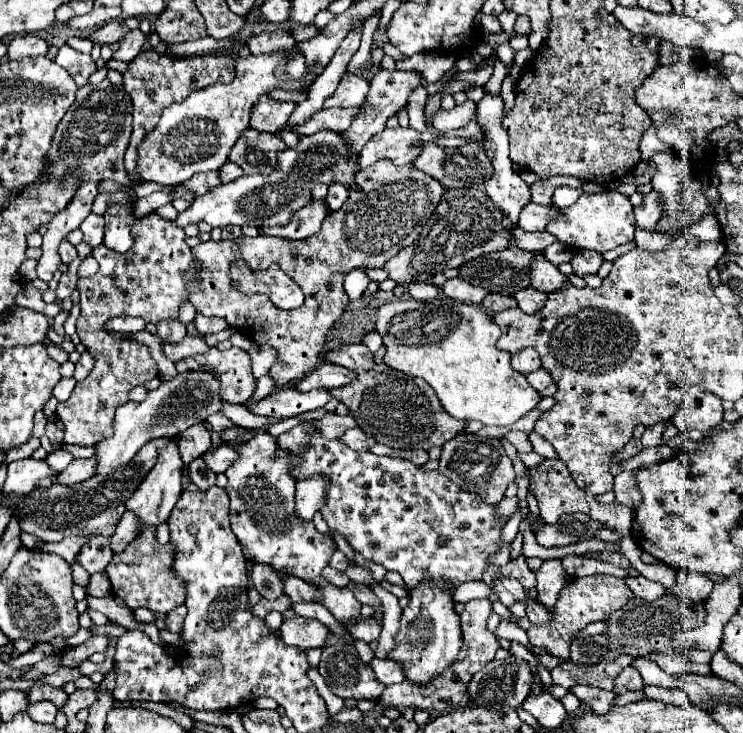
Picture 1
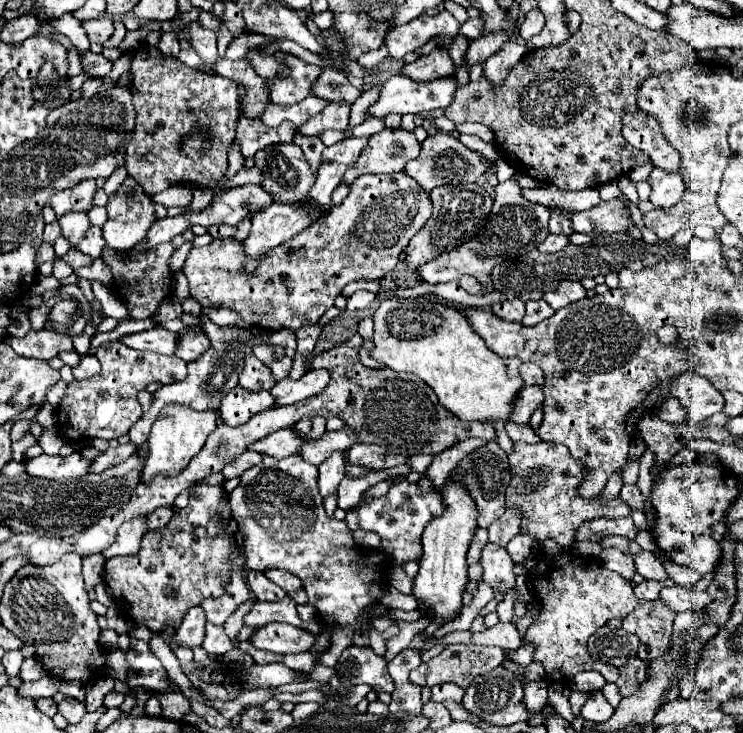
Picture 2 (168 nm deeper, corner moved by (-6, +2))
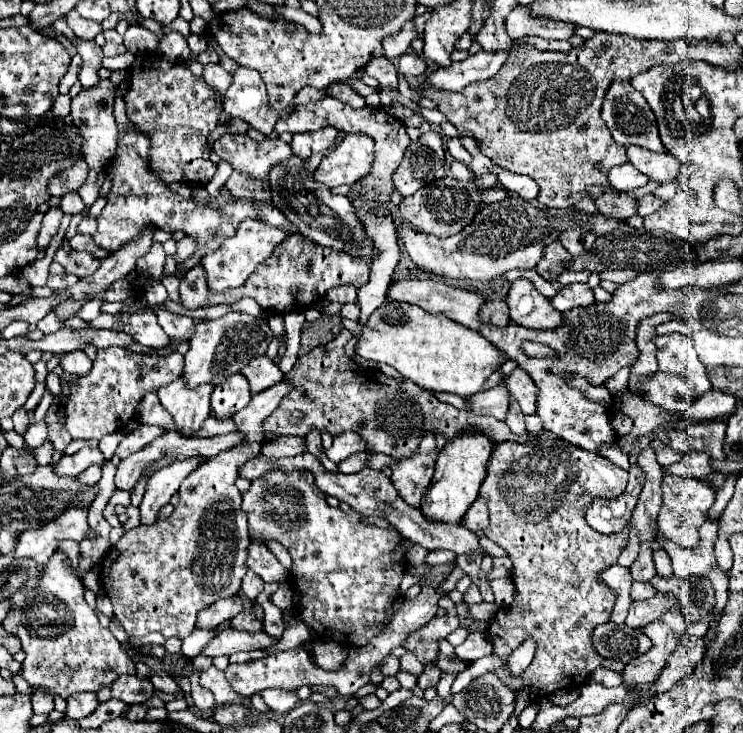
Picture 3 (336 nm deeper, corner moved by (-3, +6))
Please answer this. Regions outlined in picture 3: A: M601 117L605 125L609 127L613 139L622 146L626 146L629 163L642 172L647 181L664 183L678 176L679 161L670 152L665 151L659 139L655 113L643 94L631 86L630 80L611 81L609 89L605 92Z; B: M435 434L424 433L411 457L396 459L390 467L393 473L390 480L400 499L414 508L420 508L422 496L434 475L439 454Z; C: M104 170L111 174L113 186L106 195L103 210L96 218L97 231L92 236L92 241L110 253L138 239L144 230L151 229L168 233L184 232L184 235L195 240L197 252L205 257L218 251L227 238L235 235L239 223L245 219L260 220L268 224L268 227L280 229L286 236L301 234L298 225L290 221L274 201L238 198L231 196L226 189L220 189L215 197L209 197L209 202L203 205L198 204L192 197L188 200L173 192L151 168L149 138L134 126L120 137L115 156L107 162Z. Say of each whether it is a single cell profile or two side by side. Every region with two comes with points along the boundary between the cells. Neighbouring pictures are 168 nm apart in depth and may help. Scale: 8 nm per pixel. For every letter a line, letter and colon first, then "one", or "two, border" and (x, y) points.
A: two, border (626, 146), (633, 143), (655, 151), (666, 151)
B: one
C: one

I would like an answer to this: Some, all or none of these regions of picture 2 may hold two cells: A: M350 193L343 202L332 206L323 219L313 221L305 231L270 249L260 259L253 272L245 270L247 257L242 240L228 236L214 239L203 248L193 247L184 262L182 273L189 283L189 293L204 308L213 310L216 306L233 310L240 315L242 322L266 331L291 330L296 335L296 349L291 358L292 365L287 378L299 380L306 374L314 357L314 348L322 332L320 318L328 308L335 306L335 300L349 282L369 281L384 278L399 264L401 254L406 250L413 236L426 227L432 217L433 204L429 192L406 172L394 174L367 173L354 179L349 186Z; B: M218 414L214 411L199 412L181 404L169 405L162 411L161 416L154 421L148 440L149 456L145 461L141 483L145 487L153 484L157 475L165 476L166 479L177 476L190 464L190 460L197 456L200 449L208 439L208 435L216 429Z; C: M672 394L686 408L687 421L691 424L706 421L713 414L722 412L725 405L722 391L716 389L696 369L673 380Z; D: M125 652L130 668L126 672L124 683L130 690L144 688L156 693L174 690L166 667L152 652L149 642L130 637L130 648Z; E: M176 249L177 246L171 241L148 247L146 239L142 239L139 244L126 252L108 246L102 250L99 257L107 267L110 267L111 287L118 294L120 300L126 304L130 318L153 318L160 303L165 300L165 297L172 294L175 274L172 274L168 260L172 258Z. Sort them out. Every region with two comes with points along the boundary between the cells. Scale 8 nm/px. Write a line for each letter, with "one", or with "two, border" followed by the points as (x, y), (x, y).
A: one
B: one
C: one
D: one
E: one

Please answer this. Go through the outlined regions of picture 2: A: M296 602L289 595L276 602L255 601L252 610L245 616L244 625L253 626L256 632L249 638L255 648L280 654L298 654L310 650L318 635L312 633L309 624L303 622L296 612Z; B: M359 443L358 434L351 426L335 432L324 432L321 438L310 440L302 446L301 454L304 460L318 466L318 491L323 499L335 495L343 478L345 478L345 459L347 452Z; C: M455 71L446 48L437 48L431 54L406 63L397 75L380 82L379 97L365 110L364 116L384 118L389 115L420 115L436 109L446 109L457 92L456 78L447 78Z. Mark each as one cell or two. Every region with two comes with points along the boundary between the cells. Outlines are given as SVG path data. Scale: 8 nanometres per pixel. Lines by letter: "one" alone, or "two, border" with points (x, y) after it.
A: two, border (307, 628), (283, 621), (273, 621), (256, 629)
B: two, border (346, 453), (335, 451), (318, 466)
C: two, border (398, 74), (404, 75), (414, 82), (424, 82), (446, 77)

